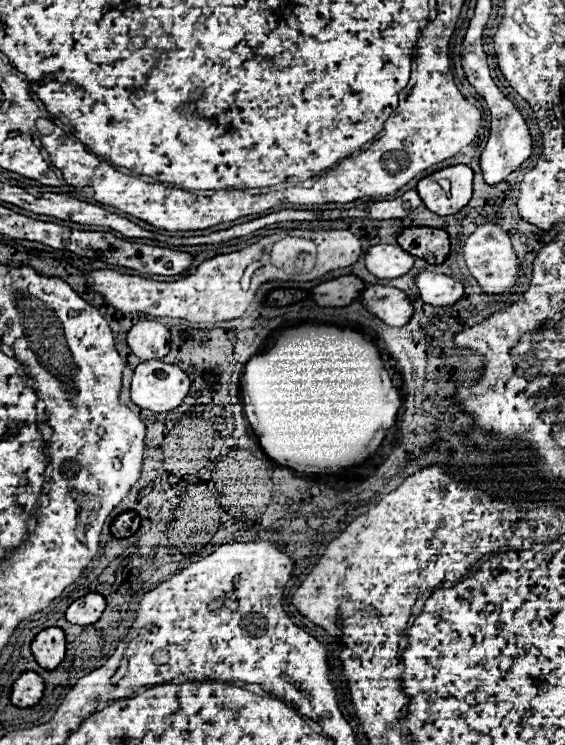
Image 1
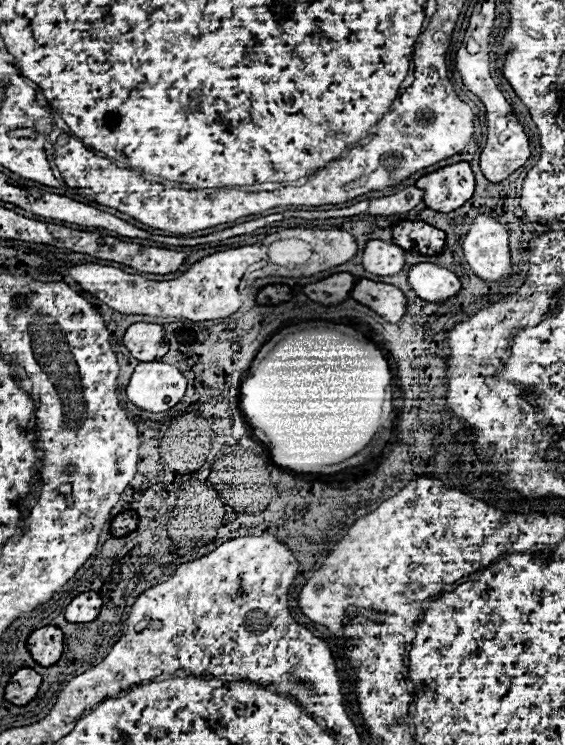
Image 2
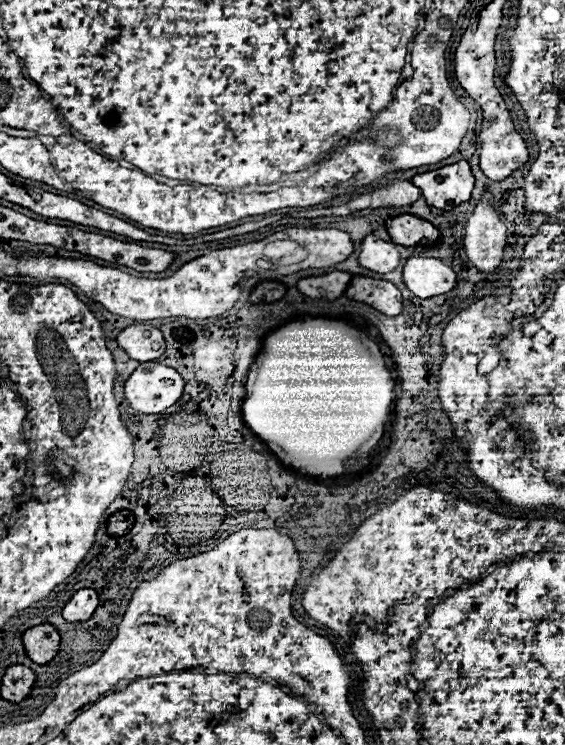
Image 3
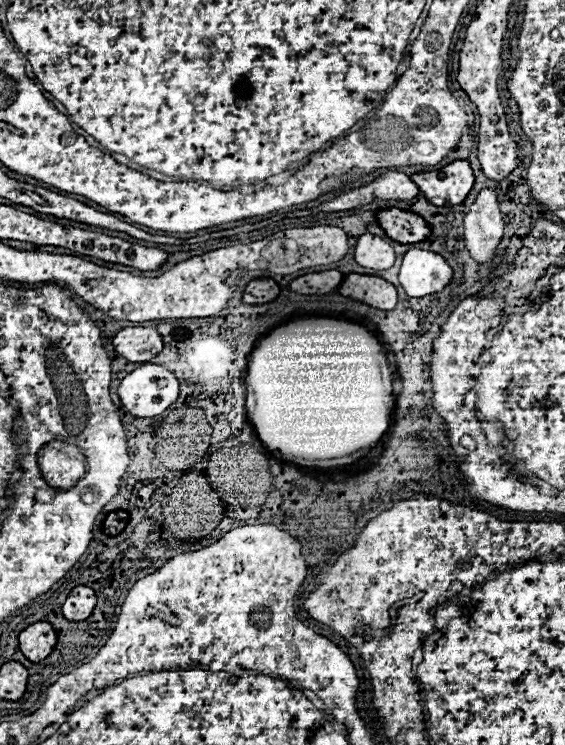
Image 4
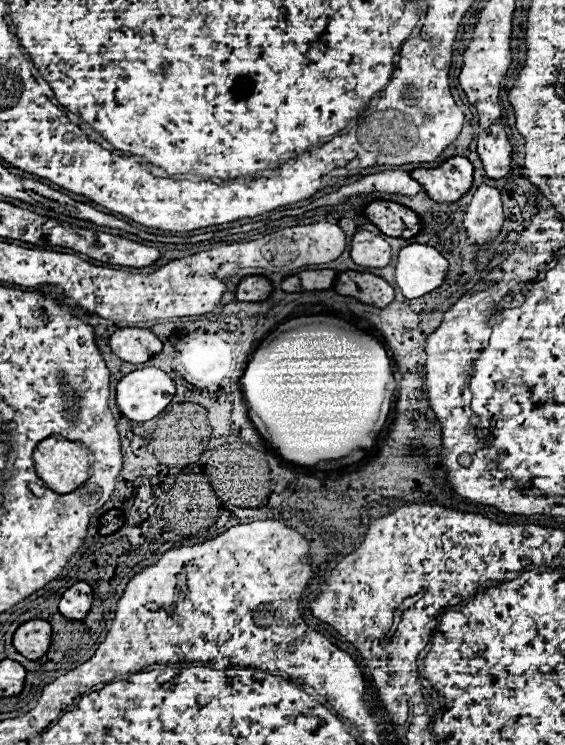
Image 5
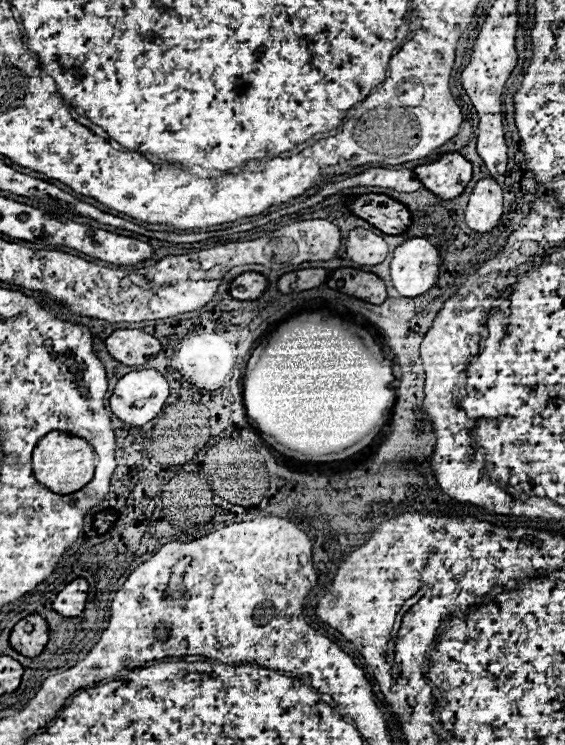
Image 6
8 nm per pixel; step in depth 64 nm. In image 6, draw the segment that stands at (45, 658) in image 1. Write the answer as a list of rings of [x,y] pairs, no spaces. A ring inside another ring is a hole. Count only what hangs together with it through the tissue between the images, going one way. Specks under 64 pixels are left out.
[[[30,614],[14,626],[10,634],[10,644],[20,654],[36,658],[48,644],[48,622],[38,614]],[[26,624],[32,624],[32,632],[26,632]]]

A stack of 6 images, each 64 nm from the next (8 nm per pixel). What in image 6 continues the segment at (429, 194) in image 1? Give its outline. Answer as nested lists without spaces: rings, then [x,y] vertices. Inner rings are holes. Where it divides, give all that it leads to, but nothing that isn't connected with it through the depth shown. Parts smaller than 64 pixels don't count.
[[[458,152],[442,154],[436,162],[416,166],[416,178],[442,200],[458,198],[472,178],[472,164]]]

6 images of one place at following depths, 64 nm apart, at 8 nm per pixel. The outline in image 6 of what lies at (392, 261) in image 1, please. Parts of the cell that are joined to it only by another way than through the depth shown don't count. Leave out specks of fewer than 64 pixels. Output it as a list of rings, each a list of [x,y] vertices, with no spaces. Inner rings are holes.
[[[356,228],[348,234],[346,254],[358,266],[376,266],[376,264],[386,260],[388,246],[380,236],[372,234],[370,230]]]

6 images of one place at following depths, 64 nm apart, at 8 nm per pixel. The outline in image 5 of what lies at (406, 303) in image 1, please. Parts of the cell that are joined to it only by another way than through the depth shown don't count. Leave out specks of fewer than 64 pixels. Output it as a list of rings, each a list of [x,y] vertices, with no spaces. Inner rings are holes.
[[[354,270],[340,272],[334,290],[342,296],[352,296],[364,304],[372,304],[378,308],[386,308],[394,302],[394,288],[374,274],[362,274]]]

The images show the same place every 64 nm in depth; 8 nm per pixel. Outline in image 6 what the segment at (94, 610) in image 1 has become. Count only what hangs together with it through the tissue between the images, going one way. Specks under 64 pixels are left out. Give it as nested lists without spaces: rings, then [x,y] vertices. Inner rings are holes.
[[[76,578],[70,582],[54,600],[54,610],[66,618],[82,616],[88,600],[88,582],[84,578]]]

